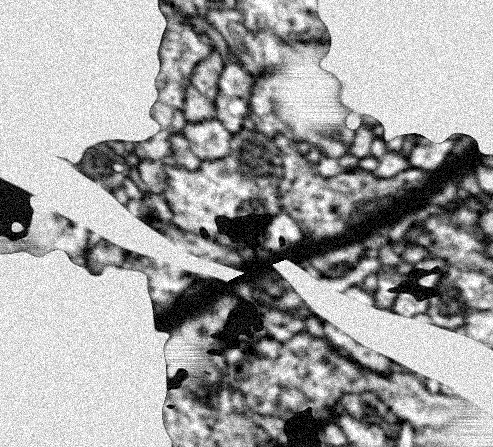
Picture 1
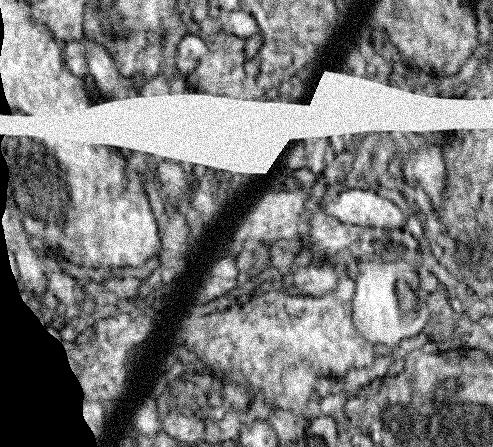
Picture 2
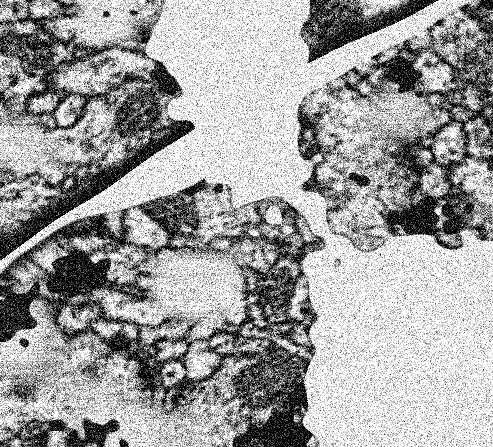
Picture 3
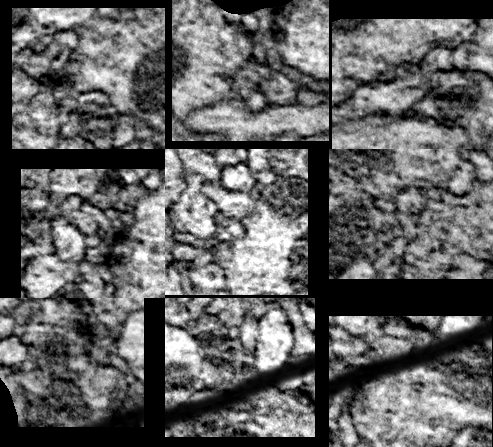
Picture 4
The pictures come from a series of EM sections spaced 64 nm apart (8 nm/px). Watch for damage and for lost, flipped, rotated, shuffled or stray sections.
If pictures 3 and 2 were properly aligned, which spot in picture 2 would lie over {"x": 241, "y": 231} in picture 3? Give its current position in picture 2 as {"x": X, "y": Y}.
{"x": 304, "y": 222}

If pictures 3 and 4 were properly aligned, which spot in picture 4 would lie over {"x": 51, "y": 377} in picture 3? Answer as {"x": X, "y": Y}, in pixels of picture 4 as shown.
{"x": 456, "y": 384}

